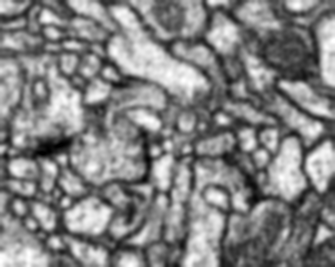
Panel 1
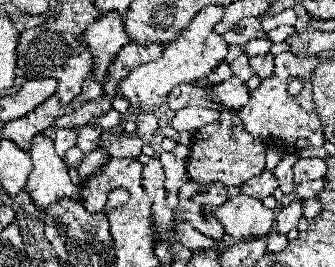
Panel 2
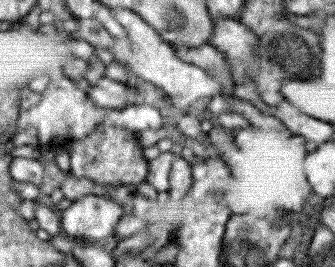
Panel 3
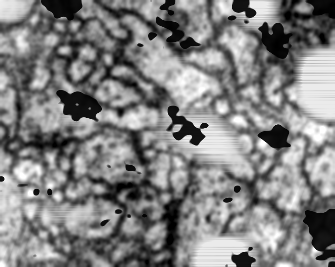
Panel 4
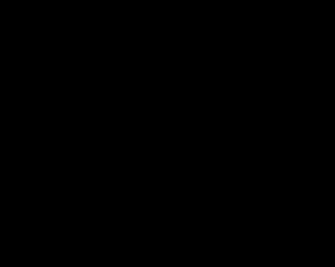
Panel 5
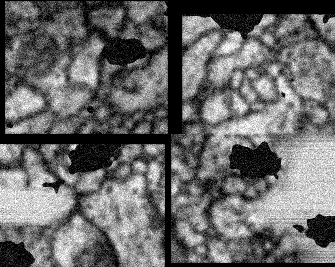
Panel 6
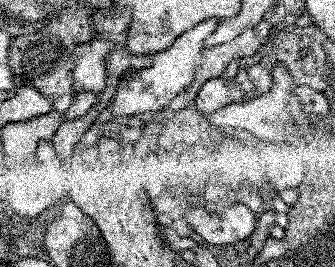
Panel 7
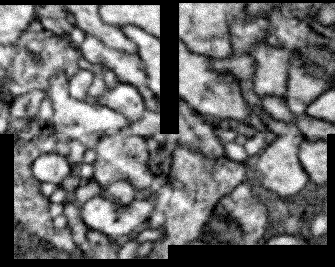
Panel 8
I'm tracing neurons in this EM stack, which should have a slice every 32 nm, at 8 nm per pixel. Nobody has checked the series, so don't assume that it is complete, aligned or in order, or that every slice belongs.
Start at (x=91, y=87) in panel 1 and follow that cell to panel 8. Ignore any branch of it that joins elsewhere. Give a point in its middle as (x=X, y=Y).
(x=126, y=99)

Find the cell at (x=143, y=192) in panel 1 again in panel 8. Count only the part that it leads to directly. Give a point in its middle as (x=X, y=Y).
(x=167, y=198)

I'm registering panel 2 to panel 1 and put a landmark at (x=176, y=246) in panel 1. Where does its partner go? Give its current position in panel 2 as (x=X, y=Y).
(x=158, y=246)

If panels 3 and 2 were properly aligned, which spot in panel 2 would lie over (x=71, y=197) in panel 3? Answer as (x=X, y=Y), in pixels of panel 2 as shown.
(x=263, y=197)

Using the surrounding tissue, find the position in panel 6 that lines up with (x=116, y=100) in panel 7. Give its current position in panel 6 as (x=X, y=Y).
(x=108, y=100)

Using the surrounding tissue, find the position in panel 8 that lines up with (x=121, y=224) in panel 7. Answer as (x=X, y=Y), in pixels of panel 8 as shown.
(x=193, y=203)

